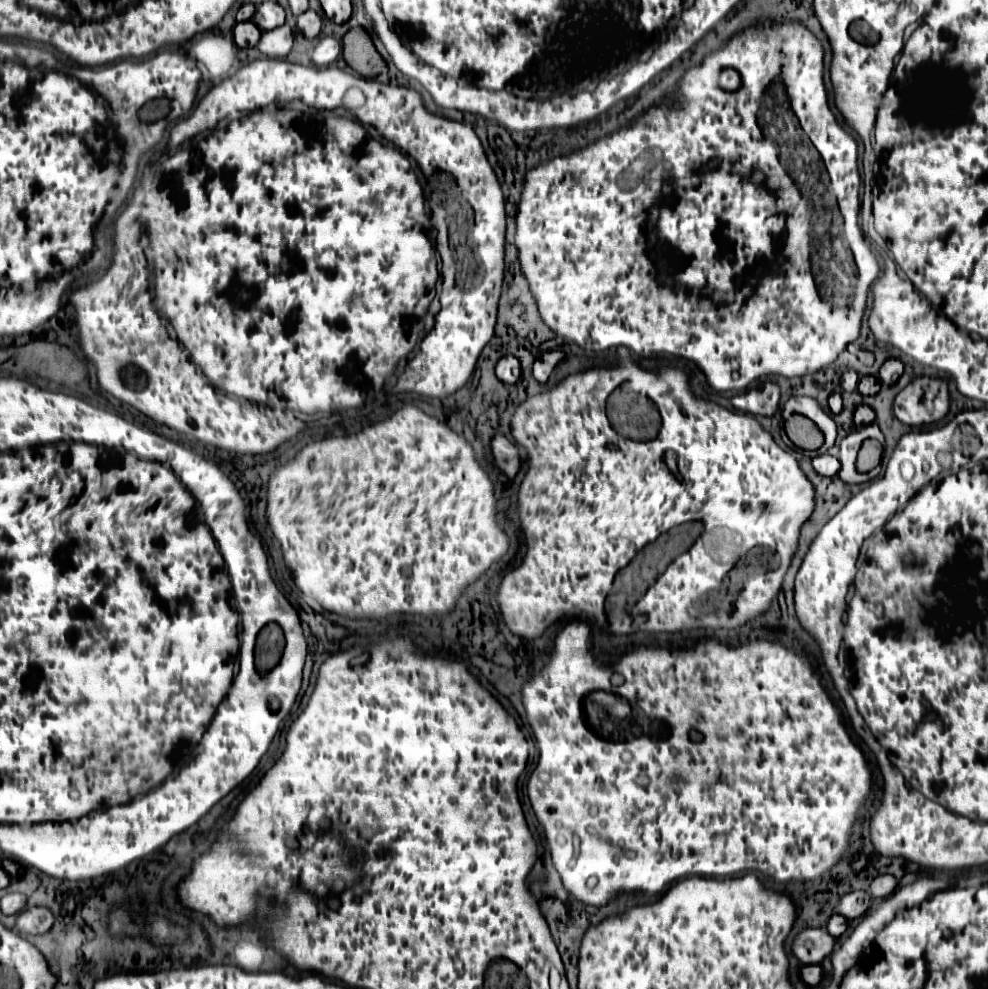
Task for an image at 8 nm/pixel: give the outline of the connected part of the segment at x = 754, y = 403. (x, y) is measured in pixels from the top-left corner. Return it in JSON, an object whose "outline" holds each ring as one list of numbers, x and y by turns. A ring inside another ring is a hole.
{"outline":[[764,382,764,384,732,396,732,406,740,412,750,412,754,416,772,416,778,408,780,388,774,382]]}

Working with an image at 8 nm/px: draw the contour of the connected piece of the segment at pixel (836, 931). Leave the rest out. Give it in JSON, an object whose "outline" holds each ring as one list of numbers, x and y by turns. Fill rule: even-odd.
{"outline":[[834,914,834,916,830,918,830,922,828,922,828,932,830,932,834,938,842,936,842,934,846,932,846,928,848,928,848,920,846,920,844,916,840,916,840,914]]}

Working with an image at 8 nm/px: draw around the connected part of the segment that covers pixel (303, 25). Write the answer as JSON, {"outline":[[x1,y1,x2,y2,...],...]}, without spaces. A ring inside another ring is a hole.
{"outline":[[308,10,304,14,298,16,298,30,306,36,306,38,316,38,320,34,320,16,314,10]]}

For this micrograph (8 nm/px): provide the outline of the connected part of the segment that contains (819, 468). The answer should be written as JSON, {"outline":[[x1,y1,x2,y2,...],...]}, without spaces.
{"outline":[[822,454,822,456,814,458,814,460,812,460,812,466,814,466,814,470,816,470,818,474,822,474,822,476,836,476,838,470,840,470,838,458,834,458,834,456,830,456,830,454]]}

